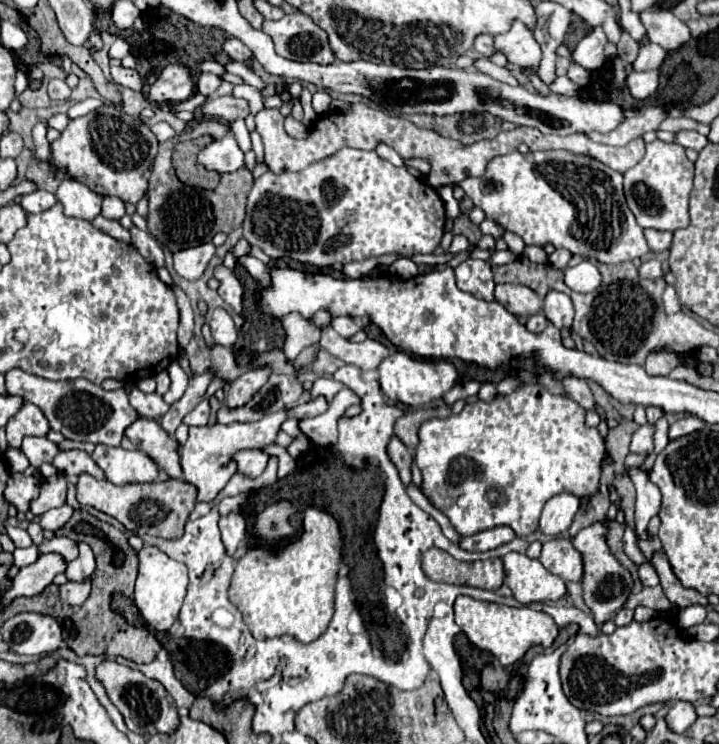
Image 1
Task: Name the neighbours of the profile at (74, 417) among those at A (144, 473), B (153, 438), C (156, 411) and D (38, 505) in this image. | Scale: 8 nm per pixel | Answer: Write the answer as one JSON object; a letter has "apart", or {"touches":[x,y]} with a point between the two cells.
{"A":{"touches":[108,445]},"B":{"touches":[130,425]},"C":{"touches":[132,407]},"D":"apart"}

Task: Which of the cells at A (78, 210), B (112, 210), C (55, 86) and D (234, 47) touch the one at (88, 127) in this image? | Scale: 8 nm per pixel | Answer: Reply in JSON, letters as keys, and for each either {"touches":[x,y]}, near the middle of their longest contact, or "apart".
{"A":{"touches":[84,184]},"B":{"touches":[115,196]},"C":"apart","D":"apart"}

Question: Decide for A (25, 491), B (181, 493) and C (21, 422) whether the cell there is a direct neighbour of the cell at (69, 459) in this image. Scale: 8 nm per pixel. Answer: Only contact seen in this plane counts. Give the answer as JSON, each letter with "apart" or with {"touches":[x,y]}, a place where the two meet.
{"A":"apart","B":{"touches":[88,474]},"C":"apart"}

